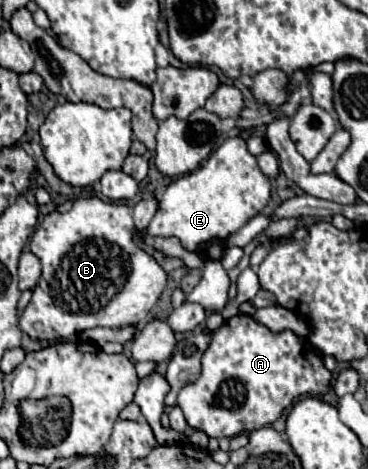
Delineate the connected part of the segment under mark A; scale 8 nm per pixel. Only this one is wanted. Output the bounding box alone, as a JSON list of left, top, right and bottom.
[177,315,331,437]

